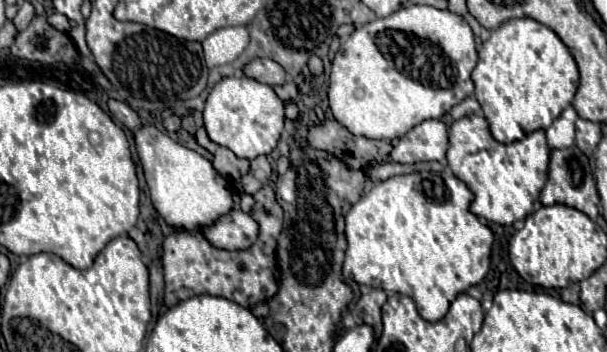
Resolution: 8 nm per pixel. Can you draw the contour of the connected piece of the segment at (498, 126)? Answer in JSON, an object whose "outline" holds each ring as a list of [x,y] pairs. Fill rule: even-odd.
{"outline":[[[531,18],[509,20],[501,24],[497,30],[493,30],[491,38],[483,42],[483,46],[479,48],[479,60],[471,72],[471,78],[475,82],[475,96],[481,104],[485,120],[489,122],[491,134],[501,144],[521,140],[523,136],[535,130],[547,130],[553,124],[553,120],[559,118],[559,114],[567,106],[571,106],[571,100],[579,84],[579,72],[567,46],[559,40],[559,36],[553,30]]]}

